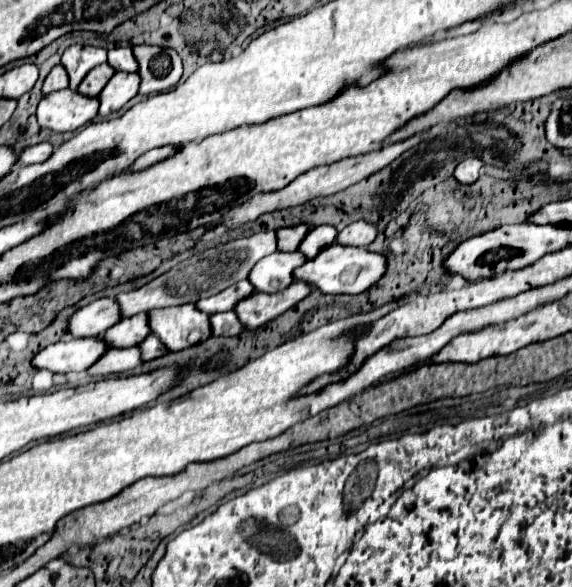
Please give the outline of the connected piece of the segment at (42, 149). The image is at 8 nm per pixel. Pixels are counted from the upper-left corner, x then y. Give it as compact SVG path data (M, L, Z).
M42 142L42 144L34 144L30 148L26 148L20 154L20 164L38 164L42 160L48 160L48 156L52 154L52 144L50 142Z

